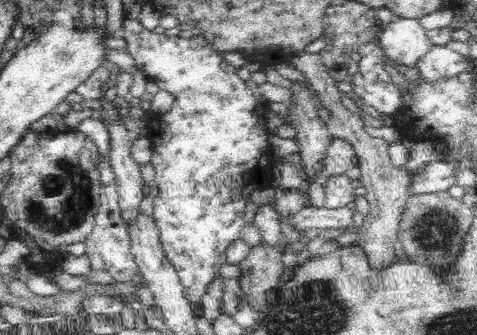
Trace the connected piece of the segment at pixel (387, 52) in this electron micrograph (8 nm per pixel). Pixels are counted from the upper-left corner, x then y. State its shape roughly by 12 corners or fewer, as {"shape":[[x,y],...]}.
{"shape":[[418,19],[381,32],[381,57],[416,67],[433,48]]}

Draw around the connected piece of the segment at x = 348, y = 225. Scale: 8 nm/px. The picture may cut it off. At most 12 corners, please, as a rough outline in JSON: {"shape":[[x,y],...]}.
{"shape":[[307,204],[290,216],[299,231],[353,229],[354,210]]}

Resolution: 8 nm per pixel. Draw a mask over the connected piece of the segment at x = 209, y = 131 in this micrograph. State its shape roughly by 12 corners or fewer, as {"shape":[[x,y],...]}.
{"shape":[[123,20],[161,251],[202,296],[271,186],[256,95],[204,36]]}

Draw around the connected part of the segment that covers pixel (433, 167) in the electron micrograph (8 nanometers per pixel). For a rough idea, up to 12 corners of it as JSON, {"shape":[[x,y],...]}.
{"shape":[[428,162],[412,182],[412,195],[456,186],[458,166]]}

